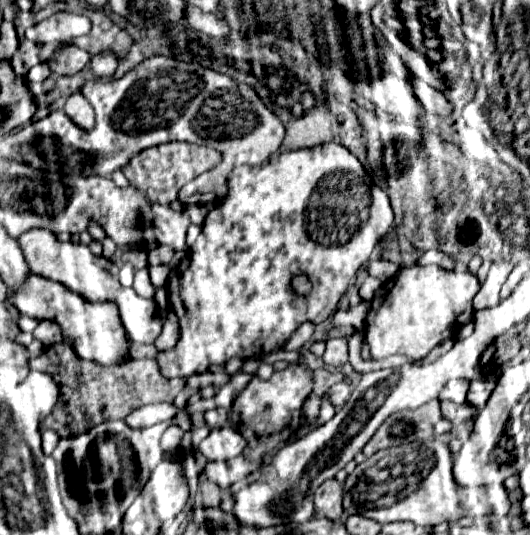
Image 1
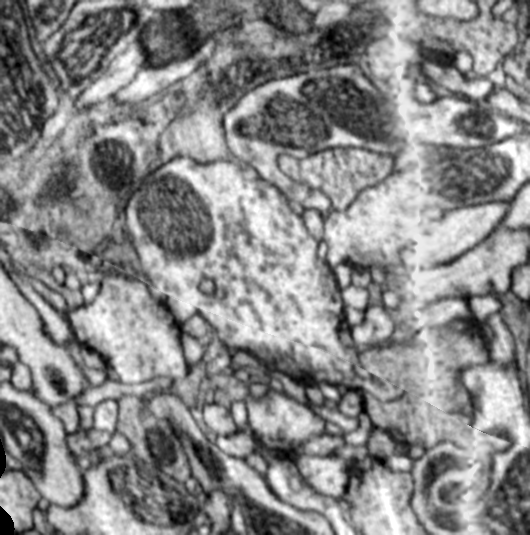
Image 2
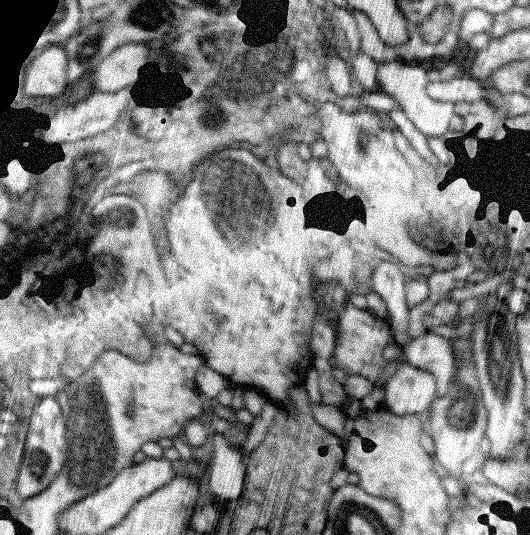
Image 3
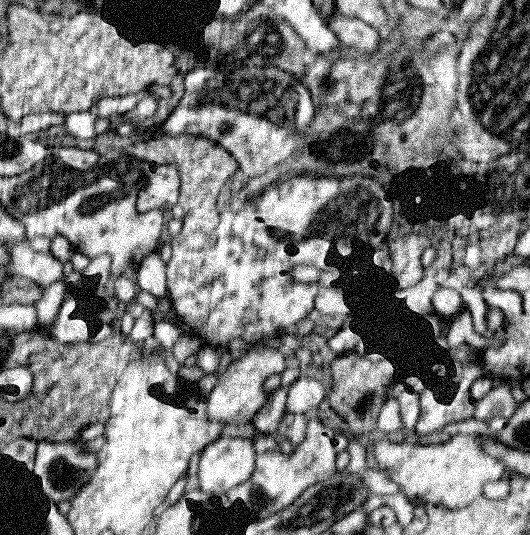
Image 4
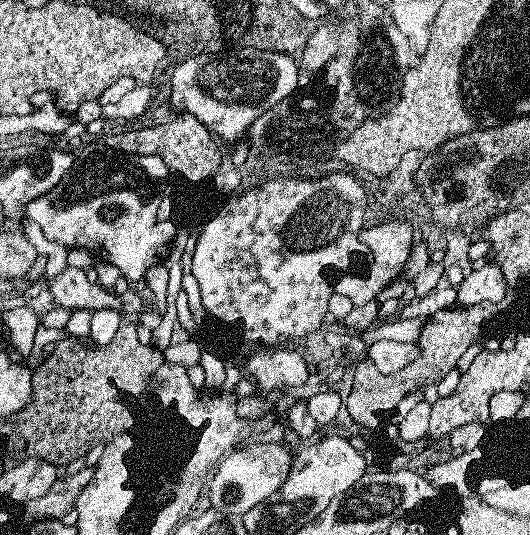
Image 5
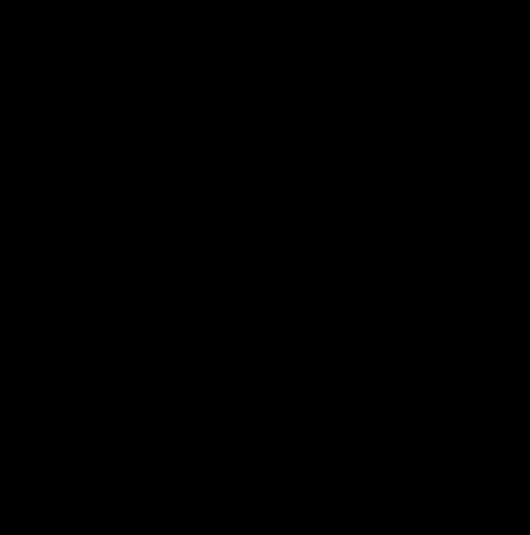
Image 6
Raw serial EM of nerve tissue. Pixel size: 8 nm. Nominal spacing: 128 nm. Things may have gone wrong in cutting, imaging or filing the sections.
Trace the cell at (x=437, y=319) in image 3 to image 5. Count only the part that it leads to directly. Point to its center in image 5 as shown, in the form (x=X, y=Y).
(x=305, y=426)

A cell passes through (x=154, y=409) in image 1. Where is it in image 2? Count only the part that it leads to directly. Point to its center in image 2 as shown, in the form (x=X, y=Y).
(x=358, y=438)

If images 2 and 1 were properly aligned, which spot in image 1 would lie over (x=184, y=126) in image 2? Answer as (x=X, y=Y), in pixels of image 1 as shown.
(x=324, y=120)

